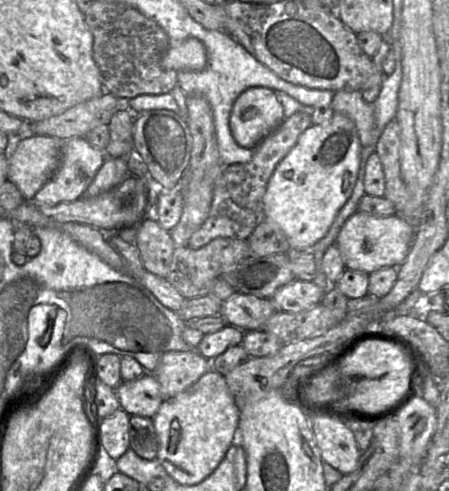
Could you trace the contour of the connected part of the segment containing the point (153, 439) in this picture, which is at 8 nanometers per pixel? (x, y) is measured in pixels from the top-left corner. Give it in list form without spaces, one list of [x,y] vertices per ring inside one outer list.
[[[131,415],[129,423],[129,448],[143,459],[156,459],[159,443],[152,418]]]

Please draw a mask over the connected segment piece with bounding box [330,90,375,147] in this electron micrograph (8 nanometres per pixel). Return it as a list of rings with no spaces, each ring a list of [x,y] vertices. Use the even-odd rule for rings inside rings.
[[[361,90],[336,92],[330,107],[354,123],[361,146],[366,147],[374,128],[374,103],[365,102],[362,96]]]

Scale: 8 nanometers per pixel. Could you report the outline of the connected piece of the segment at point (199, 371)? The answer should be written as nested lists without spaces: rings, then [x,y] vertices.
[[[197,349],[164,353],[152,372],[160,384],[164,400],[183,392],[210,371],[211,361]]]

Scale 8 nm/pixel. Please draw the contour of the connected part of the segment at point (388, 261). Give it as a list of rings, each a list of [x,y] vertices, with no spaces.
[[[358,211],[346,221],[335,244],[347,270],[370,275],[383,268],[399,268],[406,260],[414,238],[413,227],[398,216],[375,217]]]

